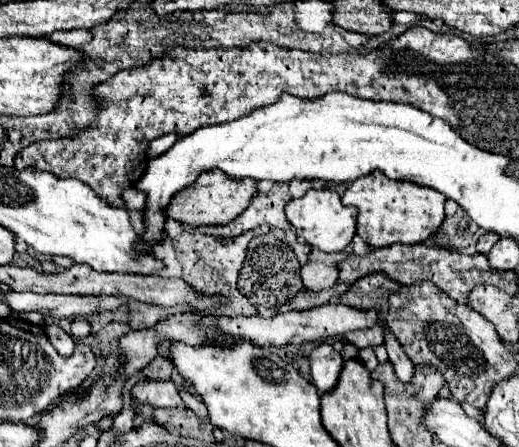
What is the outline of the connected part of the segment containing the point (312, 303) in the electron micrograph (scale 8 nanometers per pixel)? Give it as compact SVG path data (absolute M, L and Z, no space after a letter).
M335 284L333 288L329 290L323 290L323 292L307 292L307 290L301 290L299 296L295 296L295 300L291 300L291 304L283 306L283 310L309 310L309 308L315 308L315 306L323 306L327 304L333 296L337 294L343 294L345 290L349 290L349 284Z

